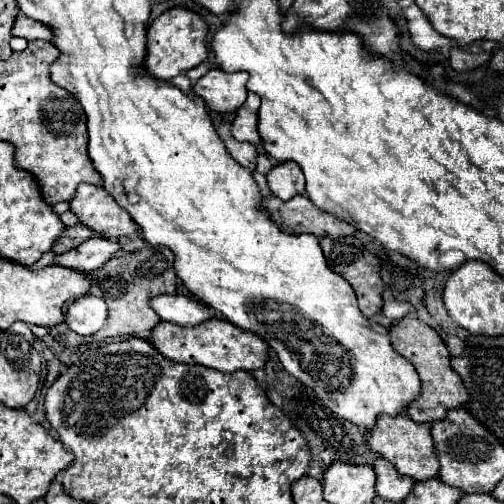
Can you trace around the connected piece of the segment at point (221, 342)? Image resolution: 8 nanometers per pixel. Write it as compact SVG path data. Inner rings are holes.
M214 317L198 327L180 327L180 325L162 321L152 331L152 345L164 357L168 357L172 361L198 363L198 365L204 365L210 369L218 369L222 373L232 373L238 369L246 369L246 371L260 369L260 367L264 367L268 353L270 353L270 347L268 347L268 343L264 343L264 339L260 339L252 331L236 327L234 323L230 323L222 317Z

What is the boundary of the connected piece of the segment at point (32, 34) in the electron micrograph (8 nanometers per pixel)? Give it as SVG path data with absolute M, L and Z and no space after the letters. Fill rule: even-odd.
M24 13L18 15L12 33L16 37L24 37L26 41L36 41L36 39L50 41L52 39L52 29L48 25L42 25L38 21L34 21L34 19L28 19Z

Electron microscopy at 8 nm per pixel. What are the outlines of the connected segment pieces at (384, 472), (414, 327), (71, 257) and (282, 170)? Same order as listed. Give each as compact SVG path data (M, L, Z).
M376 459L374 471L378 477L376 493L388 501L402 503L412 493L412 487L416 485L416 481L412 481L410 477L402 477L396 471L396 467L386 459Z
M408 317L408 319L400 319L400 321L392 323L390 335L392 335L392 347L402 357L412 361L412 365L416 367L416 371L422 379L422 395L408 407L408 413L416 423L442 421L442 419L446 419L450 409L458 409L468 403L470 393L464 387L460 375L452 369L450 351L446 349L442 337L436 333L434 327L422 323L416 317Z
M94 233L80 247L58 255L54 259L54 263L60 263L64 267L76 267L82 271L94 271L94 269L106 265L108 259L112 259L114 253L120 249L122 249L122 245L118 239L104 239L102 235Z
M294 161L274 165L266 173L266 179L268 179L270 191L276 197L280 197L282 201L292 199L292 195L304 193L304 173L302 173L300 165Z

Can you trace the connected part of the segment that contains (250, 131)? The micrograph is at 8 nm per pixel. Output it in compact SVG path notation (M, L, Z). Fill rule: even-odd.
M250 93L246 103L236 111L236 119L232 121L232 135L238 141L248 141L252 145L260 143L258 107L260 107L260 97L256 93Z

